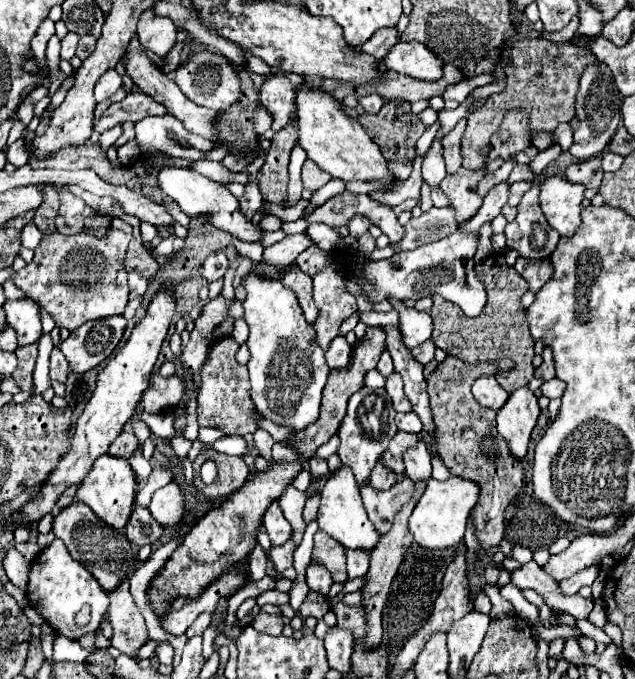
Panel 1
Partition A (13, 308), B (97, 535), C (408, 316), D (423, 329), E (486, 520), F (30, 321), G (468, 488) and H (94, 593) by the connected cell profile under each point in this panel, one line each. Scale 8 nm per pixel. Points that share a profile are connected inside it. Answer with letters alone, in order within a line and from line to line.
A F
B
C D
E
G
H

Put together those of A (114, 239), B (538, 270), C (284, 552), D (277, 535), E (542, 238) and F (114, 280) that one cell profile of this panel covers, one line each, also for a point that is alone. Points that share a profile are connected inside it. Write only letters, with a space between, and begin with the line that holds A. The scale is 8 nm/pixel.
A F
B
C
D
E

